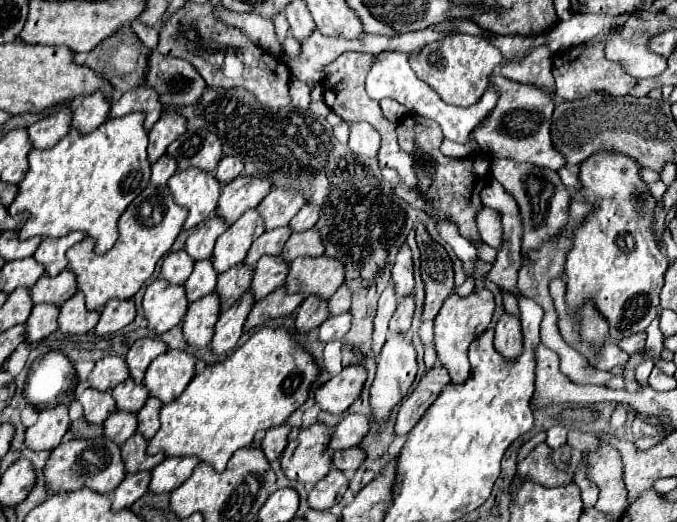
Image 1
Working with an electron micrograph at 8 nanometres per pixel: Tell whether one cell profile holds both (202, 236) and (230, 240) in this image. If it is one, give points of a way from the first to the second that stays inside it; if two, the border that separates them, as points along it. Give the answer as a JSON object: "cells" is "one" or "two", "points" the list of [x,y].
{"cells":"two","points":[[212,260],[216,240],[219,238],[219,235],[222,235],[228,229],[228,226]]}

